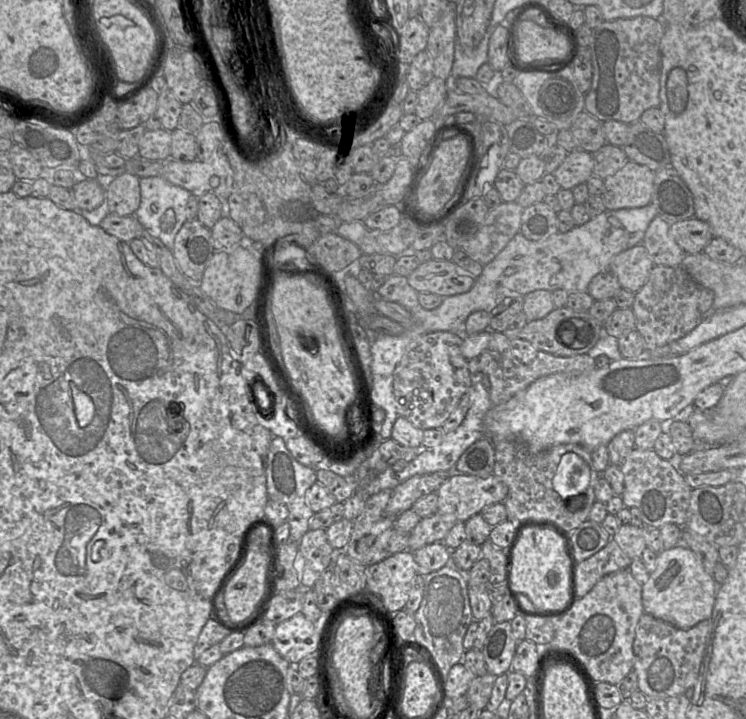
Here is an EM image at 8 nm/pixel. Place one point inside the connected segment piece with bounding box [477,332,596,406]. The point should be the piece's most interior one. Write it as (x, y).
(507, 376)

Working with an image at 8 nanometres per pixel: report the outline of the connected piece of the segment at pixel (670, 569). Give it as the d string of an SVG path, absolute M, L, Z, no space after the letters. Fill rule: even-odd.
M683 544L664 549L657 555L657 565L642 585L644 612L680 629L689 629L710 619L716 602L718 586L698 557Z

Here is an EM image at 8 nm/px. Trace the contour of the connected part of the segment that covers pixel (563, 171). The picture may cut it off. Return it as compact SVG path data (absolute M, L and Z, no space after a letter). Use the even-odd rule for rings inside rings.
M584 150L568 153L563 163L553 172L562 189L572 190L593 176L593 154Z

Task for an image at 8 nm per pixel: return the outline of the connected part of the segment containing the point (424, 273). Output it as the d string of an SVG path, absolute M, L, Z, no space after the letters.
M433 259L421 263L407 280L418 293L447 297L469 291L476 278L452 261Z

